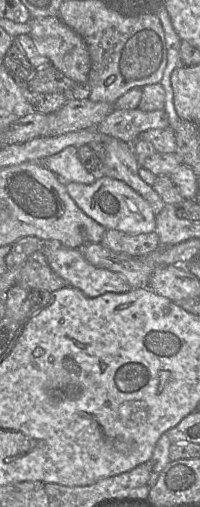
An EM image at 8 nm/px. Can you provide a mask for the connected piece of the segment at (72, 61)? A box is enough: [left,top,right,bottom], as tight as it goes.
[30,16,91,84]

